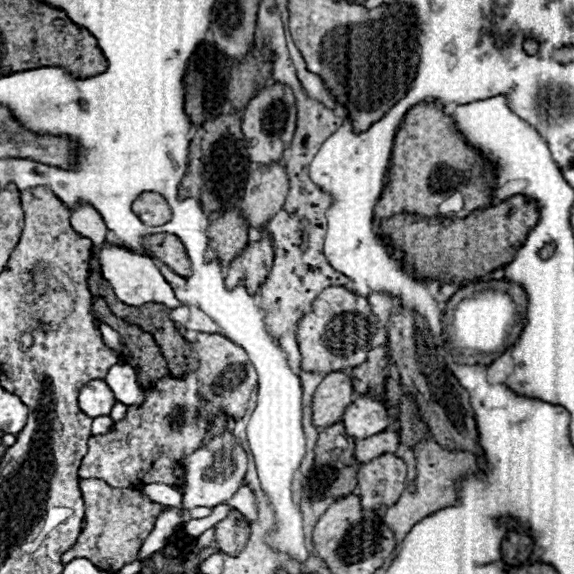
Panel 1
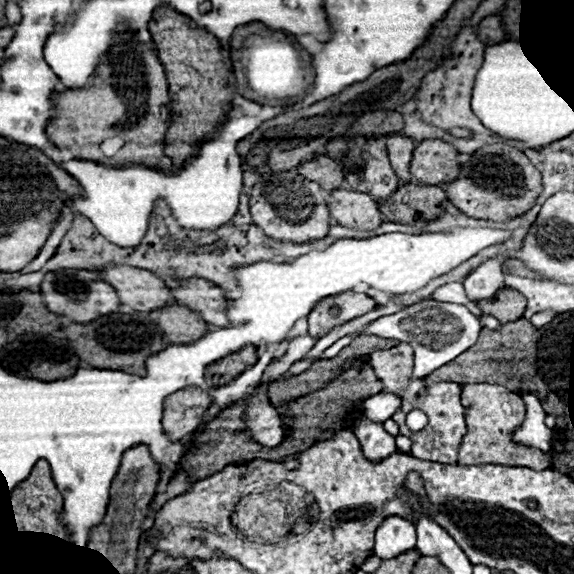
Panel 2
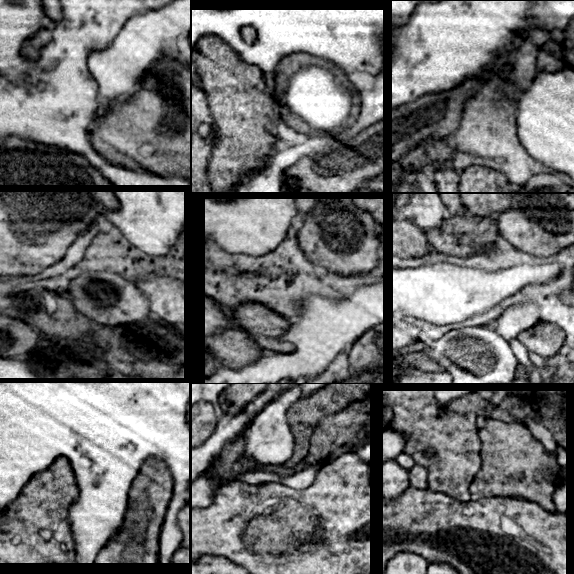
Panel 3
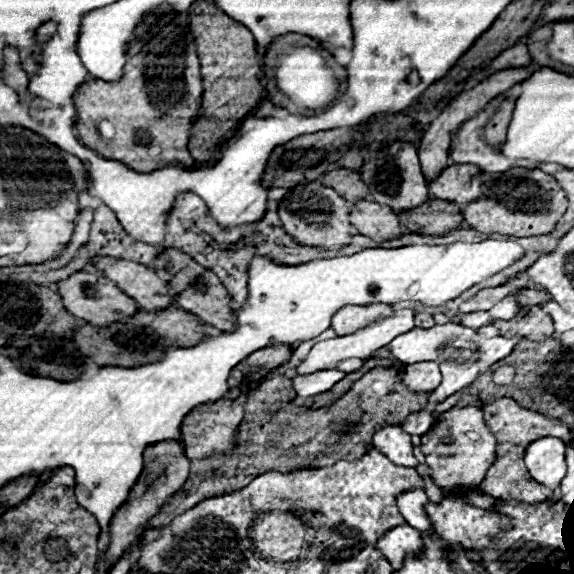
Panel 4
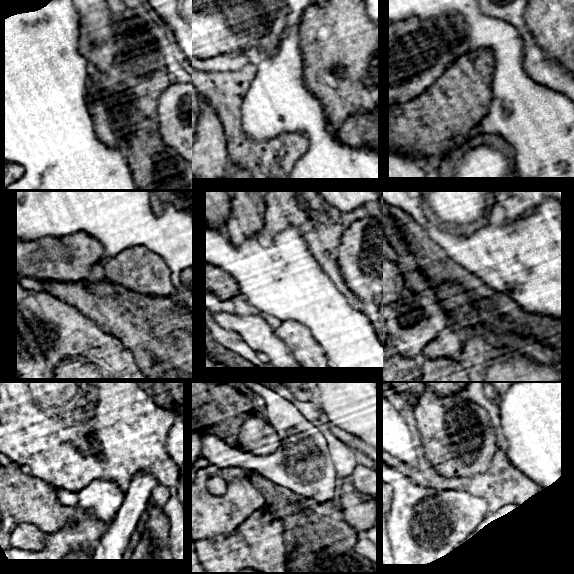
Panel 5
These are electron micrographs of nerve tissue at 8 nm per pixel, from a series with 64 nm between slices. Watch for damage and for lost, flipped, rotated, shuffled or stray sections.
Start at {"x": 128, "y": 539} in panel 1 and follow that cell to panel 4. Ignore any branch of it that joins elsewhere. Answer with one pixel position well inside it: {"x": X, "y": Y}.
{"x": 516, "y": 428}

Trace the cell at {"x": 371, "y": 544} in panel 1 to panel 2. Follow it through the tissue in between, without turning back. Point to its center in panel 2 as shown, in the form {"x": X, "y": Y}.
{"x": 498, "y": 183}

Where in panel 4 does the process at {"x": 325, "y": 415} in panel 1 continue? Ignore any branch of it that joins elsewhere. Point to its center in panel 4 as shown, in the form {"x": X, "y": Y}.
{"x": 376, "y": 221}

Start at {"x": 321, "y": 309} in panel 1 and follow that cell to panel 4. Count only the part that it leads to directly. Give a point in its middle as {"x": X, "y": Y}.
{"x": 314, "y": 213}

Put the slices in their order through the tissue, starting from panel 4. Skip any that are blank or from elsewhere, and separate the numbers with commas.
4, 5, 2, 3, 1

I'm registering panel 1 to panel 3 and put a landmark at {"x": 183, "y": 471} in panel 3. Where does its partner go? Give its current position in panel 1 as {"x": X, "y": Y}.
{"x": 92, "y": 185}

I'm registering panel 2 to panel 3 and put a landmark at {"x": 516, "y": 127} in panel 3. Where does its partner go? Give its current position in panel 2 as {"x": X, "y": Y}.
{"x": 470, "y": 100}

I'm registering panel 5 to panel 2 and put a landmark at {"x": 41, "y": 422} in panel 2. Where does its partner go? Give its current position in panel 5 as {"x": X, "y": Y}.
{"x": 55, "y": 150}

